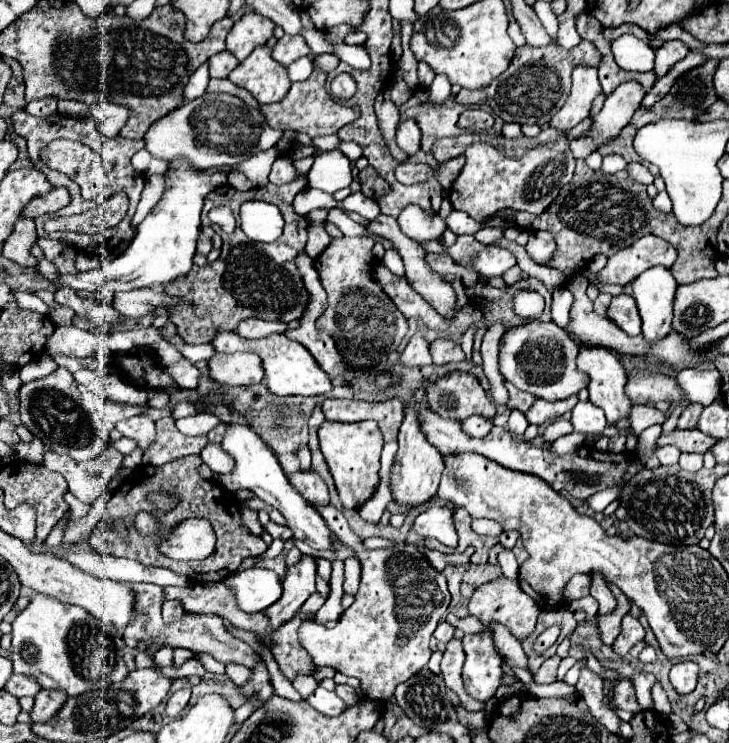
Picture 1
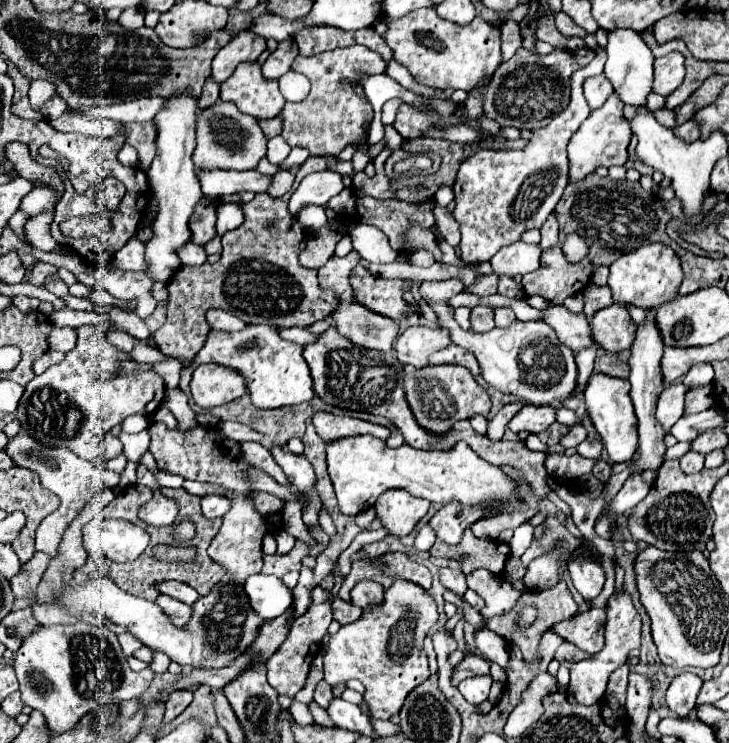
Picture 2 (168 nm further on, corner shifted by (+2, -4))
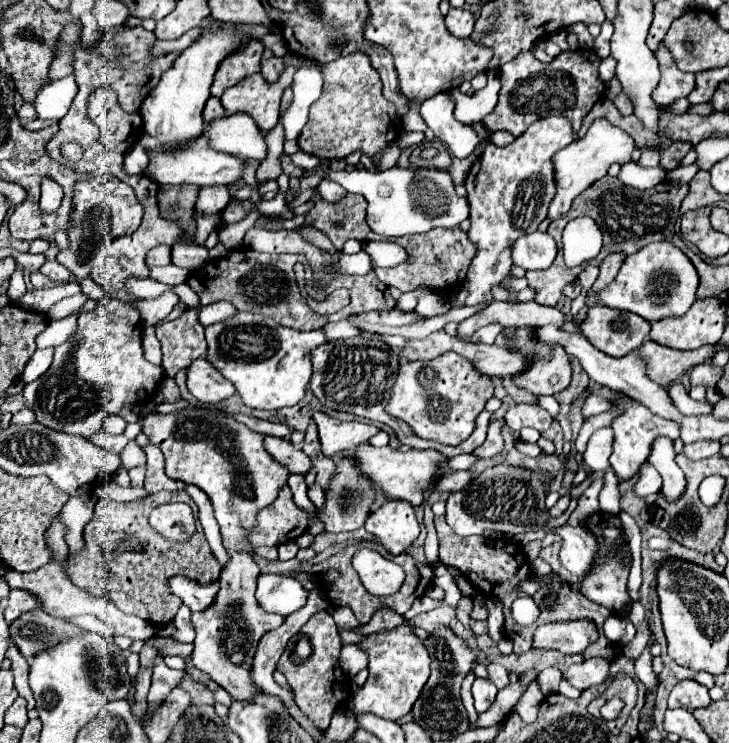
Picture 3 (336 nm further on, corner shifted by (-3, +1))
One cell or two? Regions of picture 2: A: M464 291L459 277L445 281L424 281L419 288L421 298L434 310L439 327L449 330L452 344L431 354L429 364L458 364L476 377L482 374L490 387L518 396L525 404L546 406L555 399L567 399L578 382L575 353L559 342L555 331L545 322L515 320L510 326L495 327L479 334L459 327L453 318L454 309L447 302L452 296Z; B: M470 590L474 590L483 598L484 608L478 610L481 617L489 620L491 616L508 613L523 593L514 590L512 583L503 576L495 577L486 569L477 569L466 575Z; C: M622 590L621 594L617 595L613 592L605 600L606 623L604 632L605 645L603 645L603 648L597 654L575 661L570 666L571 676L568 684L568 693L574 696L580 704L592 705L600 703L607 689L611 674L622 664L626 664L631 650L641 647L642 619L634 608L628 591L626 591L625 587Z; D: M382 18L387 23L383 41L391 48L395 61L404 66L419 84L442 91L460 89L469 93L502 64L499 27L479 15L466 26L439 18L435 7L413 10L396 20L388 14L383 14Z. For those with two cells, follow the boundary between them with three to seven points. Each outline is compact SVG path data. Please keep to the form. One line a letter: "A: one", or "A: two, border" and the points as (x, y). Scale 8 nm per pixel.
A: two, border (452, 343), (454, 342), (472, 353), (478, 361), (481, 373)
B: one
C: one
D: one

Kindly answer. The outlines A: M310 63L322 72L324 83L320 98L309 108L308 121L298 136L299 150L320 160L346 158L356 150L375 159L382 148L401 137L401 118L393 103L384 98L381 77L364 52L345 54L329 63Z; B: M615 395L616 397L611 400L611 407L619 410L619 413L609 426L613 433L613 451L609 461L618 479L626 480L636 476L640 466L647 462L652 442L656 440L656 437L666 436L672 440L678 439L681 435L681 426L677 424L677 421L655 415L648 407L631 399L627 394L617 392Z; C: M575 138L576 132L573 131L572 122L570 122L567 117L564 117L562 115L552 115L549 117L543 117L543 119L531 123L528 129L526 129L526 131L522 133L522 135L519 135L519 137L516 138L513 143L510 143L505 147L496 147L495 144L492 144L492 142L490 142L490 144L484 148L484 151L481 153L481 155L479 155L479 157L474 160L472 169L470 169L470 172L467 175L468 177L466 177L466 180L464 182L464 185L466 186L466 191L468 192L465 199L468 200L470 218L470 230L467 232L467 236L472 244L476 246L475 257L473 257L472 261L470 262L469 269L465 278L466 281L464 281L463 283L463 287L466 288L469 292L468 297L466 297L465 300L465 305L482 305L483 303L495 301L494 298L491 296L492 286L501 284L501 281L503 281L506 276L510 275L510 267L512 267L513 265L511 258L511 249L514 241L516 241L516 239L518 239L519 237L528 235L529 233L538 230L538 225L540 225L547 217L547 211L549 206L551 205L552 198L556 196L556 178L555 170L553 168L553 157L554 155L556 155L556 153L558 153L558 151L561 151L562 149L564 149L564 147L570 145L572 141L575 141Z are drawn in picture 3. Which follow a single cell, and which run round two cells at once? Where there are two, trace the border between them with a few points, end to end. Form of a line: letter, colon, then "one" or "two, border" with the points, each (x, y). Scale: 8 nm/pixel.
A: one
B: one
C: one

